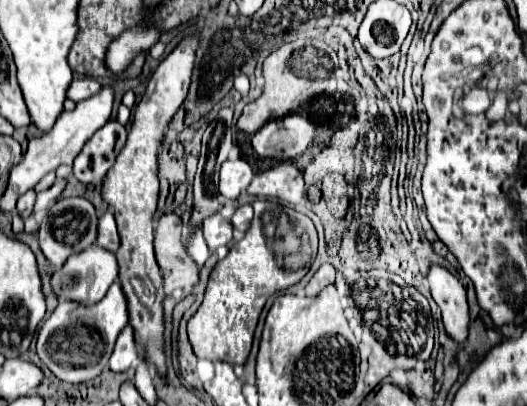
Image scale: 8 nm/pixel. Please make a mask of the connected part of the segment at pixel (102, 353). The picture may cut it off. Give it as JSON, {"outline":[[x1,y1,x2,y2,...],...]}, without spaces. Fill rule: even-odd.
{"outline":[[114,281,102,301,94,305,80,305,76,301,60,301,50,319,38,331,38,357,62,381,82,383,96,379,108,367,116,337,128,325,128,299]]}

